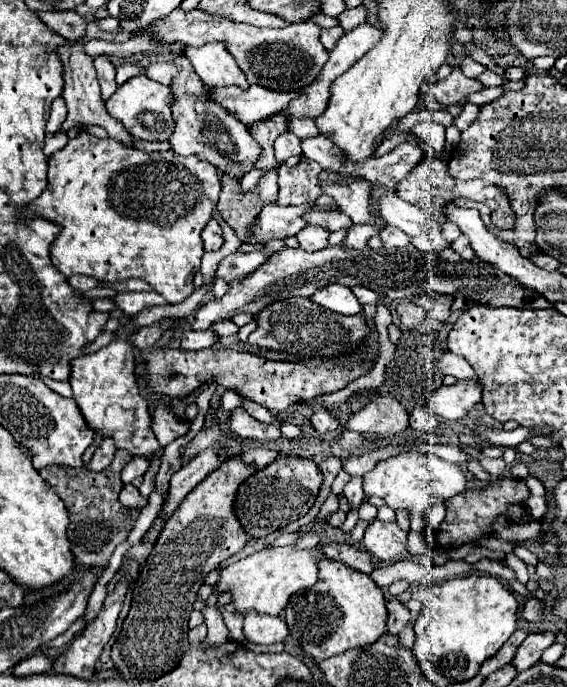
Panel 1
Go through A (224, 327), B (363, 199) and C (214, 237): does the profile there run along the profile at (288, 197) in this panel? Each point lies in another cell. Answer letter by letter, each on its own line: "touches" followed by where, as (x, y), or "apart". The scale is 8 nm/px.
A: apart
B: touches (319, 182)
C: apart

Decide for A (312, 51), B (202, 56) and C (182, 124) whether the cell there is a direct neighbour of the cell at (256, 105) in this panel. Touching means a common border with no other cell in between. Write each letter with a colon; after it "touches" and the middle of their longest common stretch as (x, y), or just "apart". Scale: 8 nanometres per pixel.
A: touches (274, 89)
B: touches (230, 85)
C: touches (225, 108)

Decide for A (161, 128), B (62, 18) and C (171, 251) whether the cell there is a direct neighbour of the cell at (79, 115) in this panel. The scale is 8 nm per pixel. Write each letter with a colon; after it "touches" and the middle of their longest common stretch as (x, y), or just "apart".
A: touches (117, 120)
B: touches (75, 39)
C: touches (119, 142)

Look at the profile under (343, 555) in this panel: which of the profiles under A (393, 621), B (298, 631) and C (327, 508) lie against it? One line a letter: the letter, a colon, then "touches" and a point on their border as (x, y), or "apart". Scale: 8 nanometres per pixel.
A: apart
B: touches (346, 565)
C: apart

